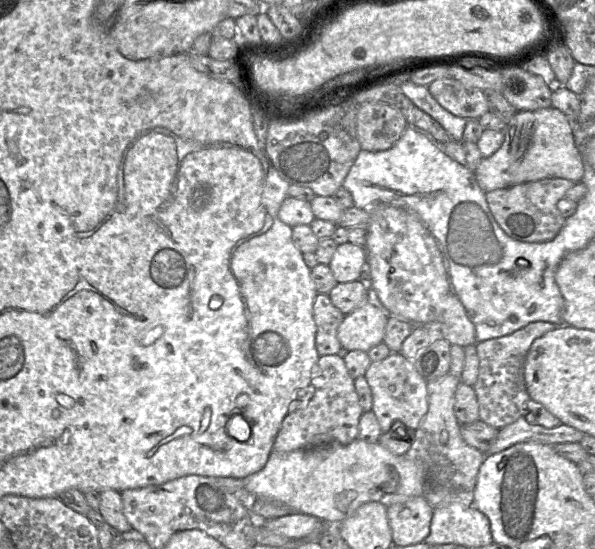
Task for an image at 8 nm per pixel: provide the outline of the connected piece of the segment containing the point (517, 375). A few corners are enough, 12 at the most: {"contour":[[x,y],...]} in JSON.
{"contour":[[536,321],[476,344],[481,421],[526,413],[525,362],[557,327]]}

